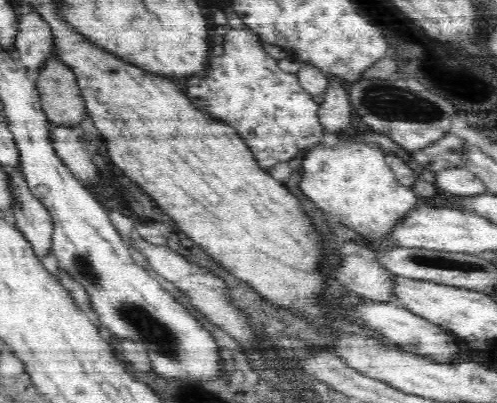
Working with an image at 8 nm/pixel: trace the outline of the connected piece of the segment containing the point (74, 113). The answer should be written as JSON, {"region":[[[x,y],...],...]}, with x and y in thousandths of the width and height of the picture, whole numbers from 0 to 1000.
{"region":[[[103,132],[89,149],[78,181],[68,189],[72,201],[72,226],[78,228],[85,273],[101,308],[149,318],[161,313],[167,285],[175,280],[163,223],[153,206],[147,174],[129,156],[111,132]]]}

